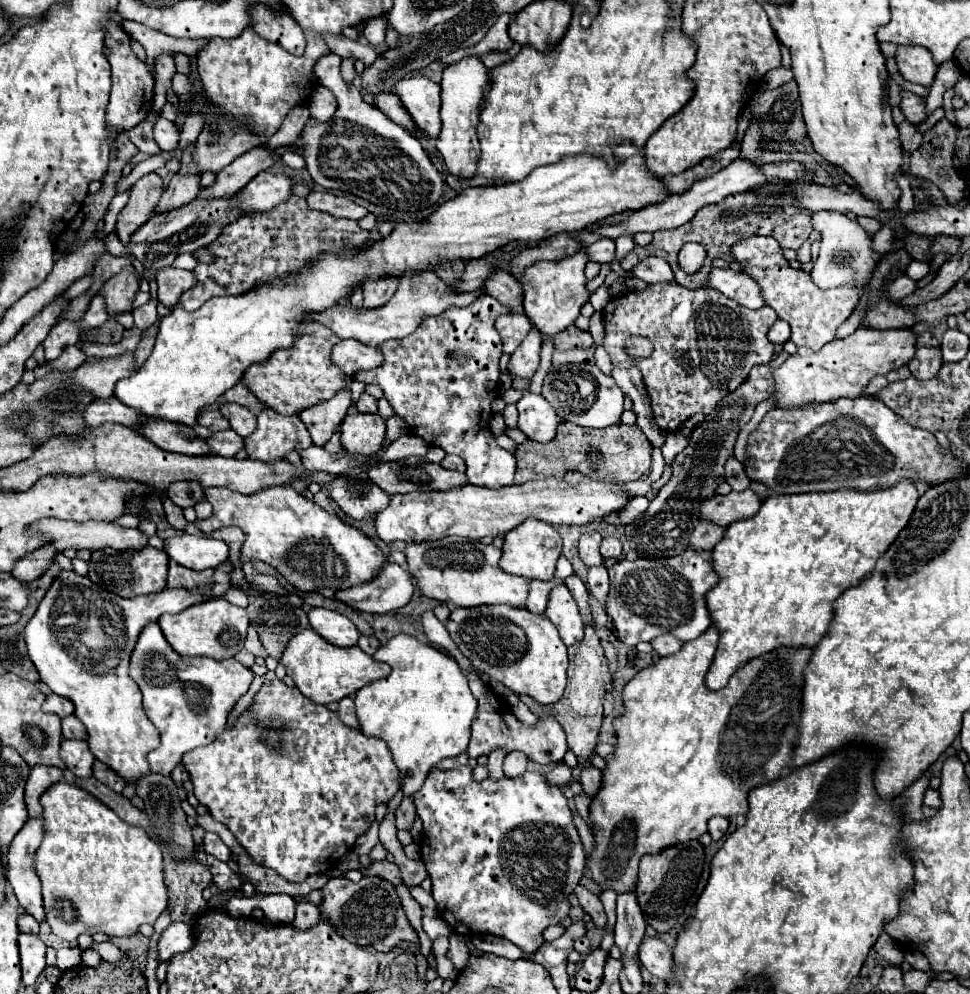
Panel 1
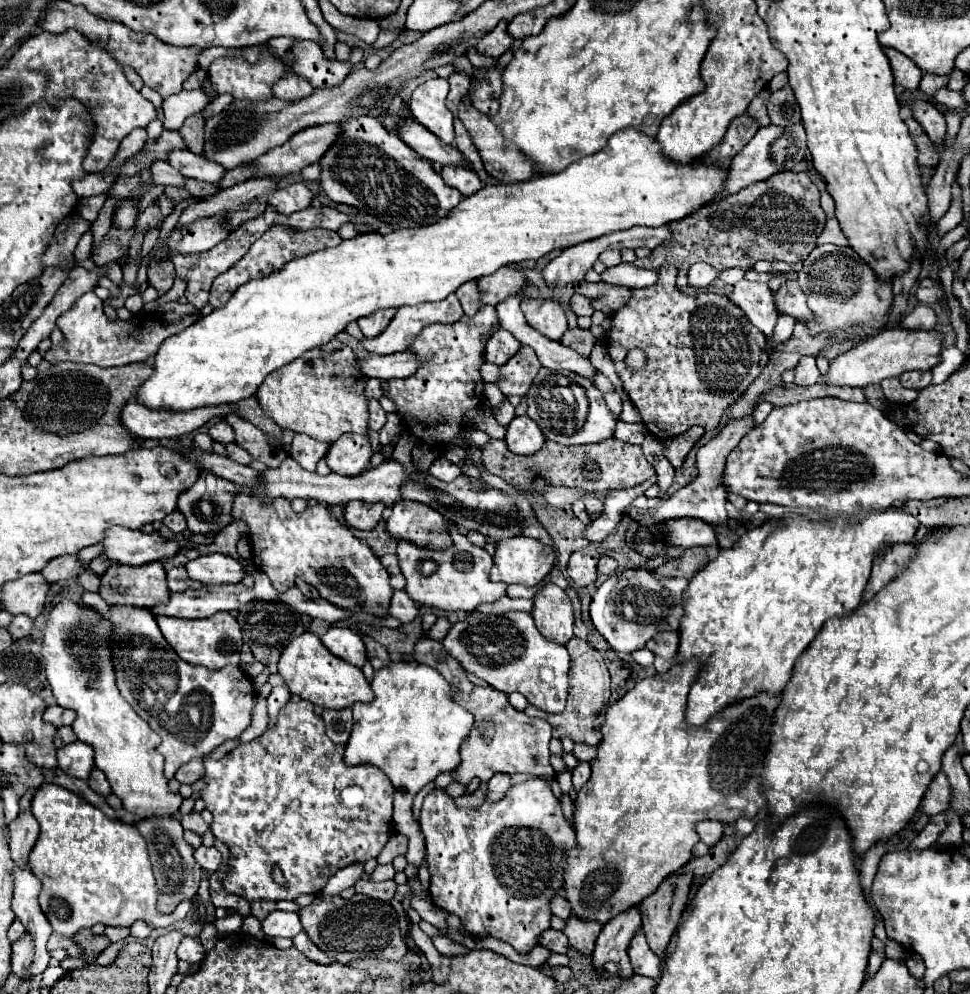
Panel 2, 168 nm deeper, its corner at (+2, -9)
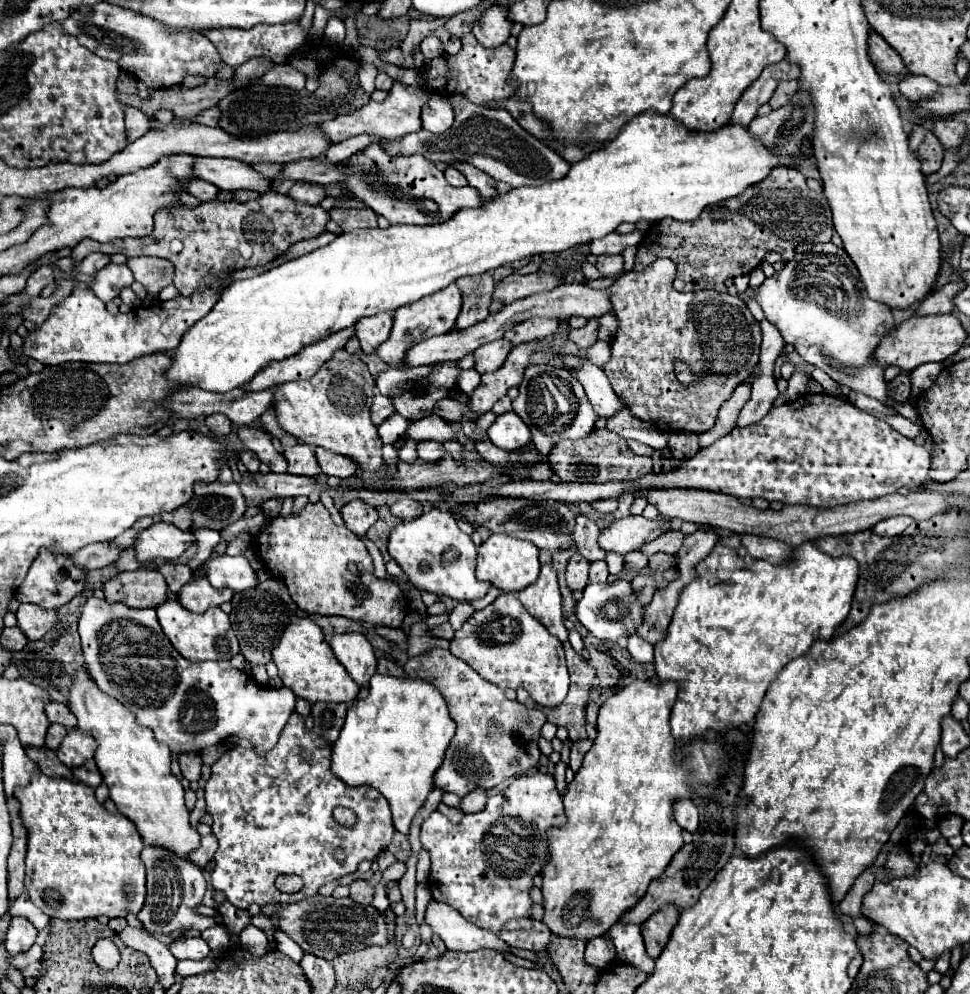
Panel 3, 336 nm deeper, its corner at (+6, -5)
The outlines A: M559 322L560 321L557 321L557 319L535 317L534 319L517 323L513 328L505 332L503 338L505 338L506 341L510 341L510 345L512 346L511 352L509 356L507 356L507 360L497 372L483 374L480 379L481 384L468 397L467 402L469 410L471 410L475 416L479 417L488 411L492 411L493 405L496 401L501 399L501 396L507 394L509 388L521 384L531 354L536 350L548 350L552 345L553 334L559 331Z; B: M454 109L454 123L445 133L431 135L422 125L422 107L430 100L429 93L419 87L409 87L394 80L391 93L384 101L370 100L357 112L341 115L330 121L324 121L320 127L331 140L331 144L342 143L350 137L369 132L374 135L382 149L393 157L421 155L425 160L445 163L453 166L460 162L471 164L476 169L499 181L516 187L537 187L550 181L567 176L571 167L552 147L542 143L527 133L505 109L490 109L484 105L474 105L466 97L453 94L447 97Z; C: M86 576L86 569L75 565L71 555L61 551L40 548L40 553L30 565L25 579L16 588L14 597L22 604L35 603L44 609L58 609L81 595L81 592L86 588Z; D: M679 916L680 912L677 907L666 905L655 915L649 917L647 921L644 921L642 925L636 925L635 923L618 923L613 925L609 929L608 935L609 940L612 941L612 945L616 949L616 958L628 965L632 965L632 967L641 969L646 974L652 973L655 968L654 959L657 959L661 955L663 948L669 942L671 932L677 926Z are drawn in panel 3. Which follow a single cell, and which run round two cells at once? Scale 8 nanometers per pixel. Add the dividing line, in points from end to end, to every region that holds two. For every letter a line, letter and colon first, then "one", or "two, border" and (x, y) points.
A: two, border (551, 336), (531, 341), (512, 347)
B: two, border (423, 129), (407, 132), (397, 138), (376, 138)
C: one
D: two, border (640, 925), (639, 930), (645, 951), (653, 959)

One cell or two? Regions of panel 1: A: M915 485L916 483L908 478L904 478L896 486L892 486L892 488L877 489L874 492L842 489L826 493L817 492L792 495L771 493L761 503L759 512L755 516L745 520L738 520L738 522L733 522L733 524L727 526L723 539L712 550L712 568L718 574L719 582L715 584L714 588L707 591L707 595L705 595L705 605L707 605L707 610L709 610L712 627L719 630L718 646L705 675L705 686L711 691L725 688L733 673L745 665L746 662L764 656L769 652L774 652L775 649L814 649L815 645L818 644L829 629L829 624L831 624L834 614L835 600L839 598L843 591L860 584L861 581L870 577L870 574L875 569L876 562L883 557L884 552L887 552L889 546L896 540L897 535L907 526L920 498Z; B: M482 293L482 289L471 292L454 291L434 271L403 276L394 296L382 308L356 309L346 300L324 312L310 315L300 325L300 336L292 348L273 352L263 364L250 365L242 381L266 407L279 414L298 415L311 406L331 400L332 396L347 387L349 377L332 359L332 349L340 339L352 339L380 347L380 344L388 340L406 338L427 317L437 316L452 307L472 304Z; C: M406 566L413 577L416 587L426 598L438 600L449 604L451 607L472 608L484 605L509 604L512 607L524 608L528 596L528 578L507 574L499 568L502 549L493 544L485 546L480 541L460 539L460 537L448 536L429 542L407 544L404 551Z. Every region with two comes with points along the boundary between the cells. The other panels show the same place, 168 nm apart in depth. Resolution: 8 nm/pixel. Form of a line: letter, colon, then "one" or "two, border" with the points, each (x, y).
A: one
B: two, border (308, 318), (323, 323), (340, 338)
C: one

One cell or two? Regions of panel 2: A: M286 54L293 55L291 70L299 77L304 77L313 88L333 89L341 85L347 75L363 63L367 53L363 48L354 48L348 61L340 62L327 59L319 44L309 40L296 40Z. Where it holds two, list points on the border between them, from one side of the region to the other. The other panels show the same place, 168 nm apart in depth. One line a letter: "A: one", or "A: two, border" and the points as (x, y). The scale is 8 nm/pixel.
A: one

